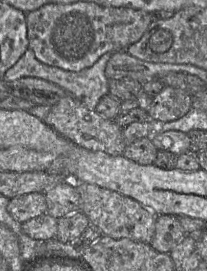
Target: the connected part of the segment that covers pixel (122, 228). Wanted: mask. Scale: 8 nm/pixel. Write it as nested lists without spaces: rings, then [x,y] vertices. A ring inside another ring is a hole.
[[[78,182],[76,189],[80,195],[80,211],[85,214],[89,224],[95,227],[101,235],[113,239],[128,238],[150,244],[155,232],[156,215],[149,209],[130,197],[94,184]]]

